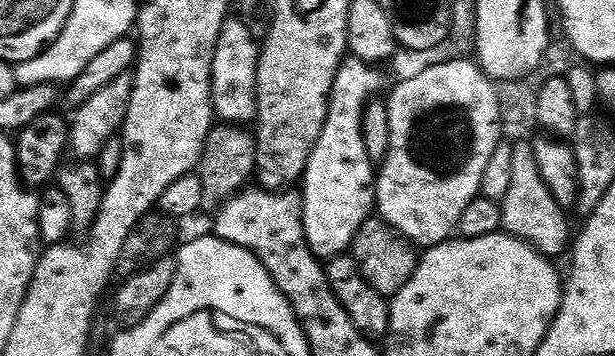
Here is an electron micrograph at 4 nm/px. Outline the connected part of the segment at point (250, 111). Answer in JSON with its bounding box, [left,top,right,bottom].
[210,18,259,125]

